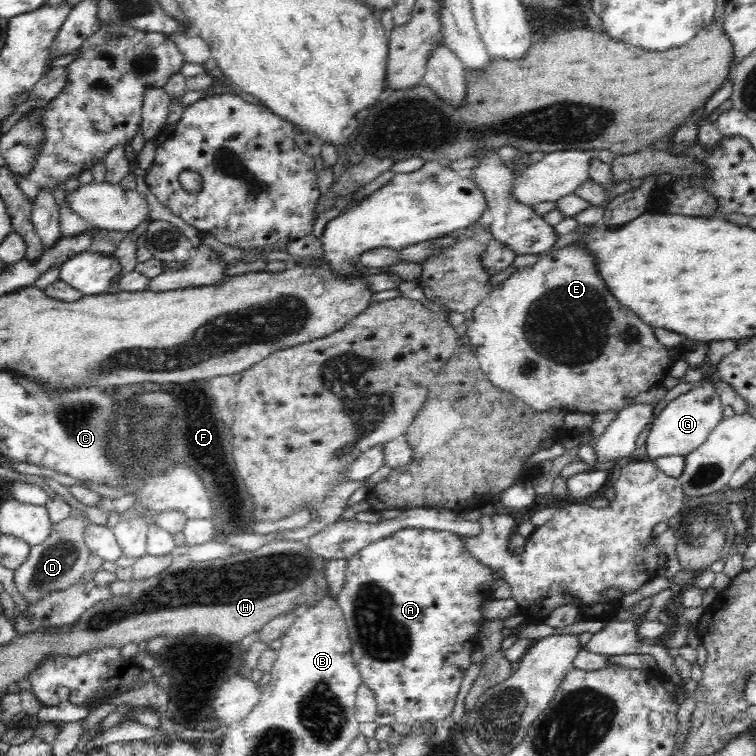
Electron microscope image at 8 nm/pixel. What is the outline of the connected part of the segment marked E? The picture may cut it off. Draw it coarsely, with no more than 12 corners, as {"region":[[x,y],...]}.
{"region":[[568,245],[492,287],[465,335],[527,409],[595,416],[669,350]]}

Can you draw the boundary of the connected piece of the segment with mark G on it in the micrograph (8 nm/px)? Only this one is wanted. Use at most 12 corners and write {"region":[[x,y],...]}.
{"region":[[711,384],[678,391],[650,420],[645,460],[686,456],[723,420]]}

